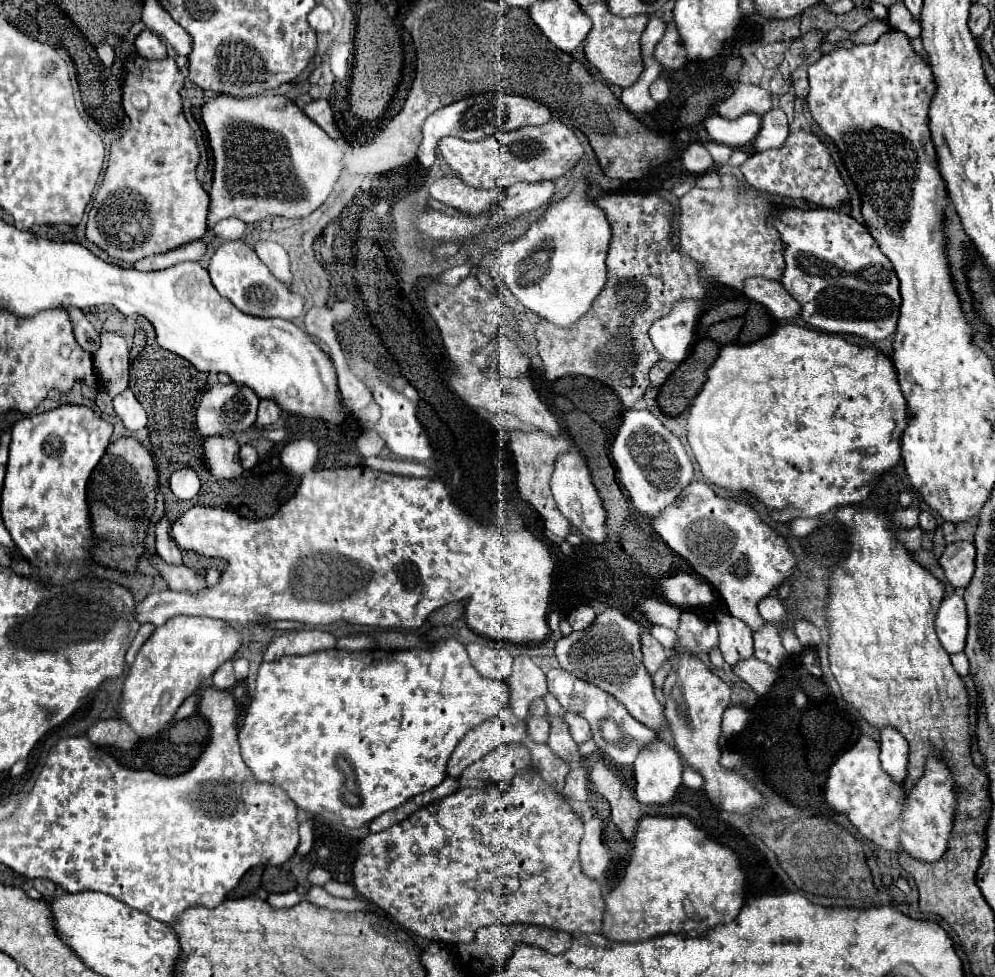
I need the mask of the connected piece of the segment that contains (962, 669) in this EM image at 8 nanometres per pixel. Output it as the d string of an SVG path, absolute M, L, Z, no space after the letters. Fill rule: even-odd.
M961 652L961 654L951 654L951 662L953 662L953 668L957 670L959 676L971 676L969 674L969 658Z

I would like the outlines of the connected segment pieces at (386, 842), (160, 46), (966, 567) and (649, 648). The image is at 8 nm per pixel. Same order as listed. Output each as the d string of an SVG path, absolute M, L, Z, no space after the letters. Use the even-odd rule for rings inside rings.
M523 768L515 774L511 784L503 782L487 782L487 786L481 788L461 788L455 794L445 796L443 800L437 800L417 812L413 812L407 820L393 824L391 828L369 834L361 840L359 852L361 856L357 858L353 866L353 884L357 892L385 910L389 916L393 916L403 928L415 932L421 938L433 940L433 942L447 942L447 944L459 944L459 942L471 942L475 938L475 932L483 926L491 924L513 924L513 922L523 922L523 924L537 924L537 926L547 926L547 928L557 928L565 930L569 934L573 932L601 932L603 926L603 914L605 914L605 900L601 896L601 886L599 882L587 878L581 870L579 862L579 840L583 836L583 822L581 818L573 812L573 808L565 802L565 798L553 790L535 768Z
M143 30L137 38L135 38L135 48L139 52L139 56L147 58L147 60L159 60L167 56L167 46L161 42L161 38L149 30Z
M971 542L947 544L939 564L955 588L965 588L971 582L975 570L975 546Z
M641 634L641 652L643 664L649 674L655 674L659 666L667 660L667 650L651 634Z

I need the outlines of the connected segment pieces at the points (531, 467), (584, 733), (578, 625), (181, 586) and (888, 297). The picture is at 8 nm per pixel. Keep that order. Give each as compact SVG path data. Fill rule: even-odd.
M519 432L515 436L505 434L505 438L509 440L509 446L511 446L511 452L515 456L515 464L517 464L517 488L519 488L519 496L525 502L533 504L533 508L545 520L545 526L547 526L549 532L553 532L557 538L565 540L573 530L571 530L569 520L555 506L551 488L549 488L549 480L551 480L551 474L553 474L555 456L561 454L563 450L569 450L569 442L565 438L547 438L547 434L537 434L537 432Z
M559 712L563 718L565 718L565 722L569 724L569 730L571 730L571 736L573 736L573 740L577 742L577 744L583 744L583 742L587 742L589 738L591 738L591 728L589 728L589 724L587 724L587 720L585 718L581 718L579 714L571 714L571 712Z
M579 606L567 616L567 622L571 624L573 630L585 630L593 620L595 620L595 612L591 606Z
M147 552L147 562L165 578L165 582L169 584L171 590L197 592L207 586L205 578L185 564L169 564L159 554L151 554L151 552Z
M781 204L767 224L779 232L783 242L785 268L779 282L801 304L799 316L807 326L869 342L895 334L901 302L899 280L861 222L831 208L801 210Z

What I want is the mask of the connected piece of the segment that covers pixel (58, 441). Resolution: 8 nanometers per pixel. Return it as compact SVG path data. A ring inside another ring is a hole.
M61 404L55 410L19 420L11 430L9 462L1 494L1 518L21 554L41 568L41 578L63 584L87 574L87 570L79 568L79 562L89 558L89 546L93 544L85 486L93 468L105 454L111 434L113 426L83 404Z

